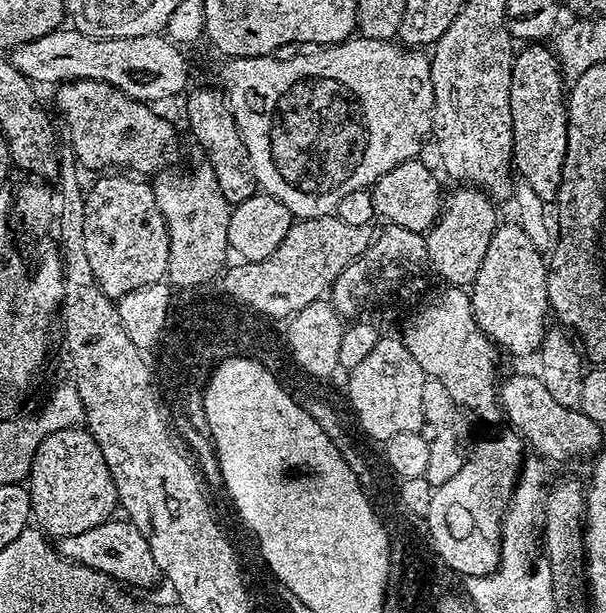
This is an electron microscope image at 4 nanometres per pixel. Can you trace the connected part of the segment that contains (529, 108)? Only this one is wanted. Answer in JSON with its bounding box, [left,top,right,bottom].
[511,45,569,205]

